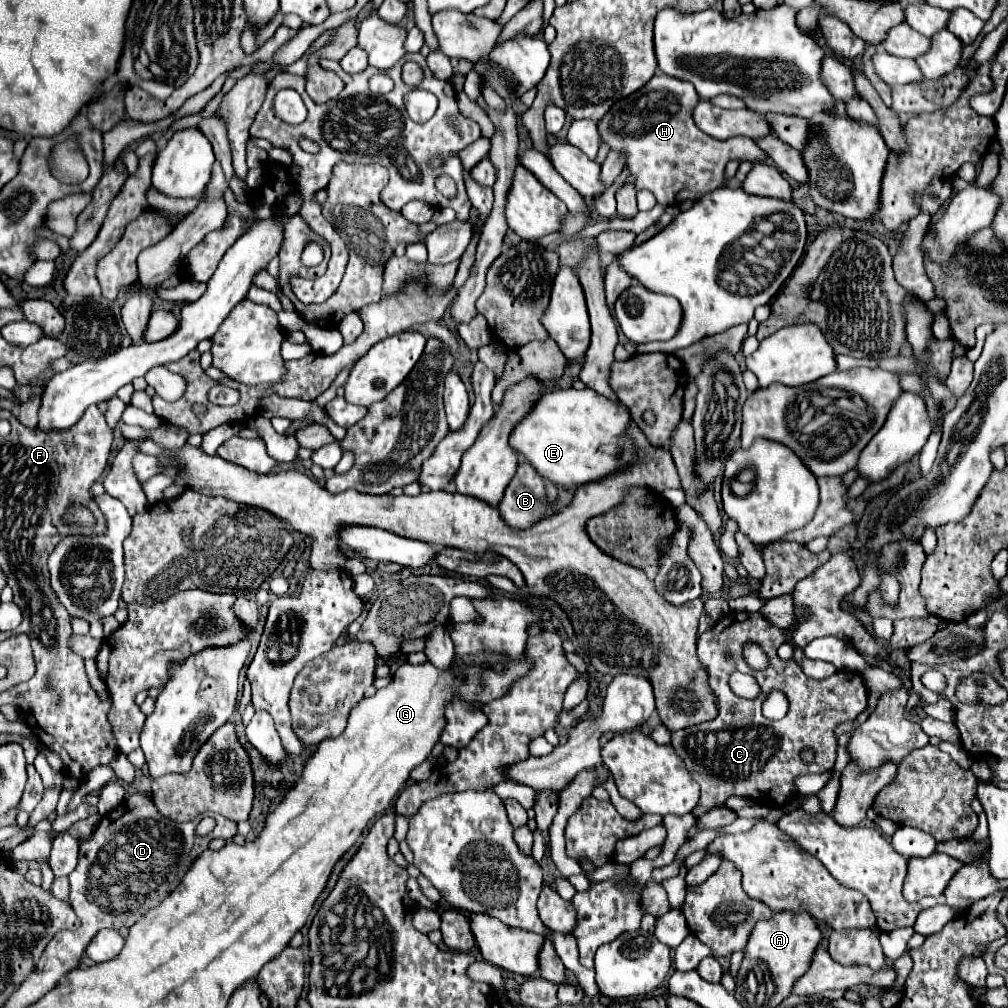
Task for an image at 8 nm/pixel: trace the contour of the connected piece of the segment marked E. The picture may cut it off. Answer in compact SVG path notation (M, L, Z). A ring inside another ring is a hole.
M553 389L539 397L531 411L515 425L509 445L525 455L543 479L555 485L583 485L635 461L635 451L625 435L629 413L593 389Z

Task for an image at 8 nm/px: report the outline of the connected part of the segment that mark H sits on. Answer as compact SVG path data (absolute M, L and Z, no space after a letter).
M655 75L643 89L617 101L597 123L601 143L625 155L625 169L635 177L635 189L647 189L663 207L695 201L725 185L725 165L731 159L765 161L767 155L749 137L717 141L693 123L693 107L699 103L695 87L667 75Z

